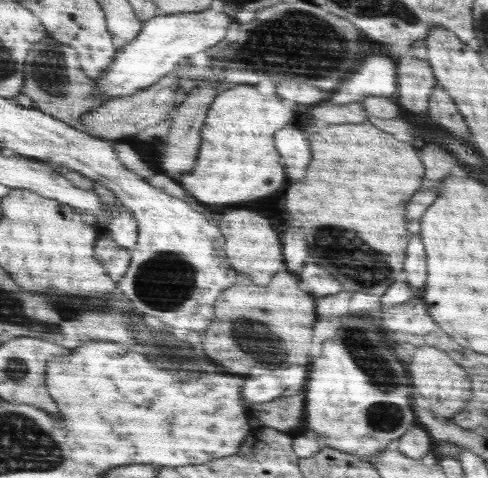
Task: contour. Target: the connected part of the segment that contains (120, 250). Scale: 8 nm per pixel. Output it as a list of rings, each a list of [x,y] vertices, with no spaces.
[[[101,229],[96,237],[93,251],[95,257],[102,263],[102,268],[110,277],[115,279],[122,277],[129,267],[131,251],[114,242],[107,229]]]

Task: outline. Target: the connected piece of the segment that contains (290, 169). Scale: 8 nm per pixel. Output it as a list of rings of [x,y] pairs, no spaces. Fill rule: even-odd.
[[[286,126],[280,132],[276,132],[274,146],[282,156],[286,176],[290,180],[302,180],[304,172],[306,172],[306,166],[312,160],[310,146],[304,138],[304,132]]]

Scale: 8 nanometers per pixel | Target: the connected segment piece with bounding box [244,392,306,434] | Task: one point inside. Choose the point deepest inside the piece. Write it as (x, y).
(285, 414)

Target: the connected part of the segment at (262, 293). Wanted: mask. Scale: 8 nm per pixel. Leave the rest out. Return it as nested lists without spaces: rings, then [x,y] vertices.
[[[280,272],[272,276],[272,282],[268,286],[254,286],[246,274],[238,274],[236,284],[230,286],[230,290],[224,290],[216,299],[214,314],[208,334],[204,334],[204,356],[208,356],[214,364],[222,366],[226,372],[232,374],[246,374],[249,376],[250,368],[262,366],[262,368],[276,368],[276,366],[292,366],[292,364],[306,364],[308,354],[312,348],[312,324],[316,322],[314,312],[314,298],[302,290],[298,290],[300,276]]]

